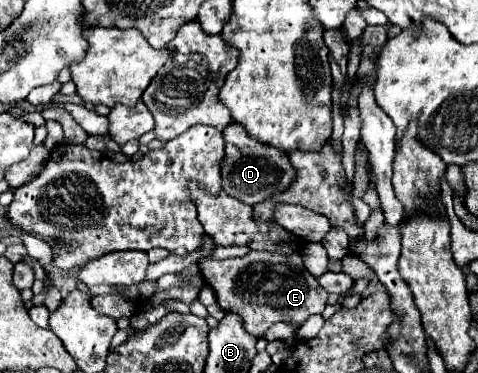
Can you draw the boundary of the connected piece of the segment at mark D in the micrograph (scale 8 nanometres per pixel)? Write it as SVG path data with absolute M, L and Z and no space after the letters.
M236 122L228 124L228 128L224 130L224 140L226 140L226 160L222 164L222 190L228 196L234 196L246 204L258 204L260 200L272 196L272 192L286 190L296 180L288 154L268 144L260 144L258 140L252 140L240 124Z

